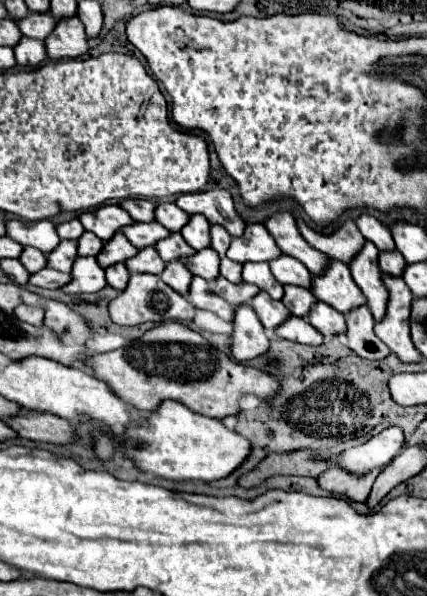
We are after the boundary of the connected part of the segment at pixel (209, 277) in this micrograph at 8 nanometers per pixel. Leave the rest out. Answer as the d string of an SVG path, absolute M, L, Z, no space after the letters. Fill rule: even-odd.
M202 249L192 257L182 259L186 267L190 267L190 271L198 277L204 277L206 281L214 281L220 271L218 271L218 253L214 249Z

